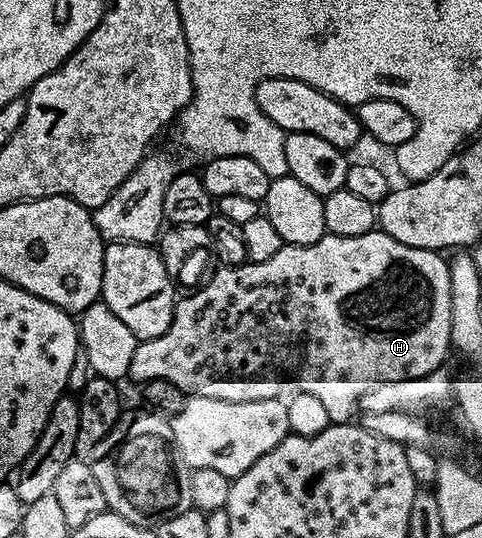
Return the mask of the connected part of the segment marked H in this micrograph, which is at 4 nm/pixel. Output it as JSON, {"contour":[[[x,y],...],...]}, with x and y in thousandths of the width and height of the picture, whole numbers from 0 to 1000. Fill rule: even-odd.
{"contour":[[[790,424],[766,428],[755,439],[697,439],[695,435],[674,433],[664,446],[656,446],[637,457],[606,457],[587,454],[581,468],[573,468],[573,476],[564,476],[564,483],[548,483],[546,487],[508,485],[498,494],[461,494],[436,517],[436,526],[421,539],[411,539],[405,546],[394,546],[388,554],[371,552],[361,565],[361,586],[357,587],[357,602],[349,610],[349,617],[340,617],[340,625],[324,625],[305,636],[288,634],[282,654],[274,654],[274,677],[270,678],[268,701],[280,703],[286,710],[346,710],[353,717],[363,717],[369,725],[380,725],[380,734],[398,740],[429,740],[432,743],[473,743],[475,747],[529,747],[531,743],[564,743],[566,740],[585,740],[591,734],[591,725],[616,727],[622,732],[639,736],[656,736],[656,743],[664,743],[664,751],[672,751],[672,766],[680,766],[687,786],[718,788],[728,783],[732,770],[745,768],[743,745],[755,736],[755,729],[763,729],[768,721],[780,716],[782,710],[805,710],[822,706],[838,706],[840,703],[869,703],[871,699],[888,699],[898,688],[911,686],[919,678],[917,671],[925,665],[925,656],[936,656],[934,619],[938,617],[938,528],[932,520],[934,496],[927,481],[919,478],[907,465],[882,465],[880,461],[855,461],[846,454],[830,454],[830,446],[813,446],[813,439],[805,439]]]}

